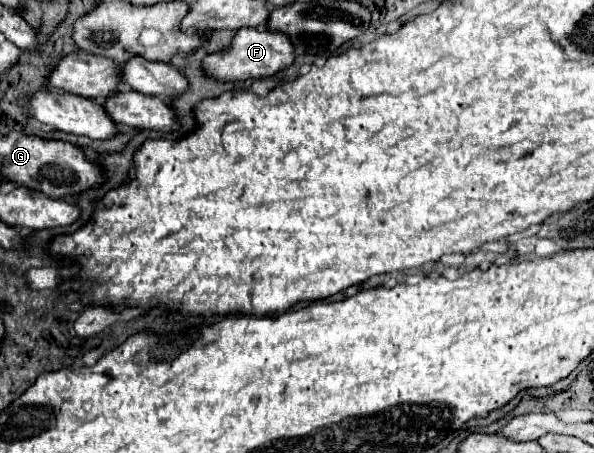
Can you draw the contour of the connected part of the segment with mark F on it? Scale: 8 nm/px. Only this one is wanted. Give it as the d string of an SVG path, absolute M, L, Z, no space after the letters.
M240 28L236 30L228 48L204 56L202 72L214 80L244 82L244 80L258 80L258 78L274 76L280 70L288 68L292 60L294 60L294 50L286 36L278 32L268 32L264 28Z

